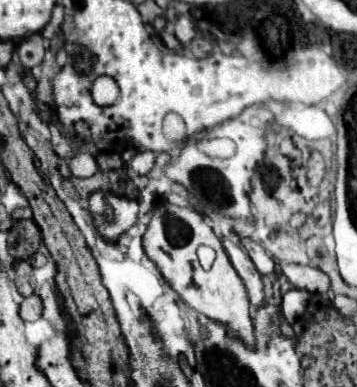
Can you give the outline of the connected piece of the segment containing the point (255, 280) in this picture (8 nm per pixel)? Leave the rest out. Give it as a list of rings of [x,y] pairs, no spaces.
[[[222,240],[222,244],[224,244],[224,248],[226,248],[228,256],[230,256],[230,262],[234,264],[238,276],[246,284],[252,310],[260,308],[260,304],[264,304],[264,300],[266,300],[266,292],[264,292],[264,284],[262,284],[262,274],[256,270],[252,260],[236,244],[232,244],[230,240]]]

